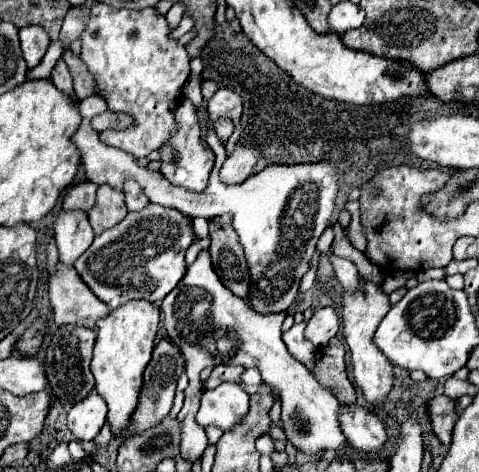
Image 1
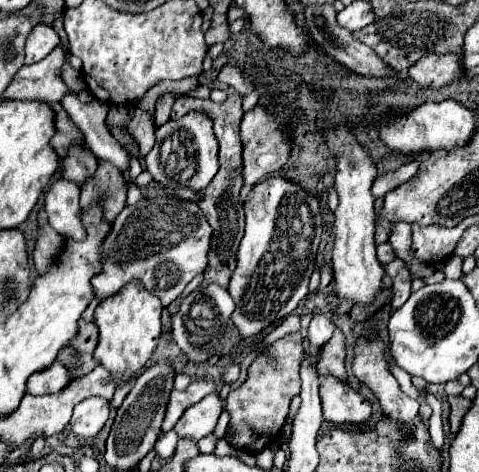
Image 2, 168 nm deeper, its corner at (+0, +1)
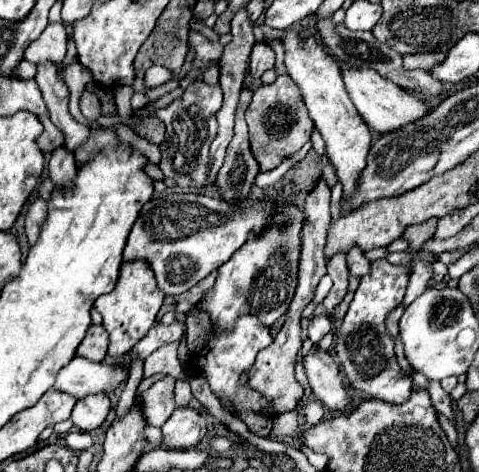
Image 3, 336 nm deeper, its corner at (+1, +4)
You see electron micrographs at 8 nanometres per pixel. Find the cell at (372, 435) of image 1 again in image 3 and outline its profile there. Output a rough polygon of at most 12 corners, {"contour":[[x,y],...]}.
{"contour":[[313,345],[303,367],[317,399],[345,409],[337,359]]}

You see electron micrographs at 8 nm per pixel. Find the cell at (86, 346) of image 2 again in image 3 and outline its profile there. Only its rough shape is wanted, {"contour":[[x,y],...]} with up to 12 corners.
{"contour":[[91,325],[77,347],[77,355],[103,361],[109,335],[101,325]]}

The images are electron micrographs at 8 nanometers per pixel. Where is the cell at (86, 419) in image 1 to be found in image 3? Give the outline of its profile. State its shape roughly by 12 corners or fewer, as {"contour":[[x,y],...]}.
{"contour":[[99,393],[77,401],[71,421],[93,431],[109,415],[109,397]]}

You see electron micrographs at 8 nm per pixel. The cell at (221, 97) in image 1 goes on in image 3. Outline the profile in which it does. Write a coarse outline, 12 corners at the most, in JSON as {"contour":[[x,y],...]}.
{"contour":[[256,41],[248,72],[259,79],[273,69],[275,53],[269,45]]}

